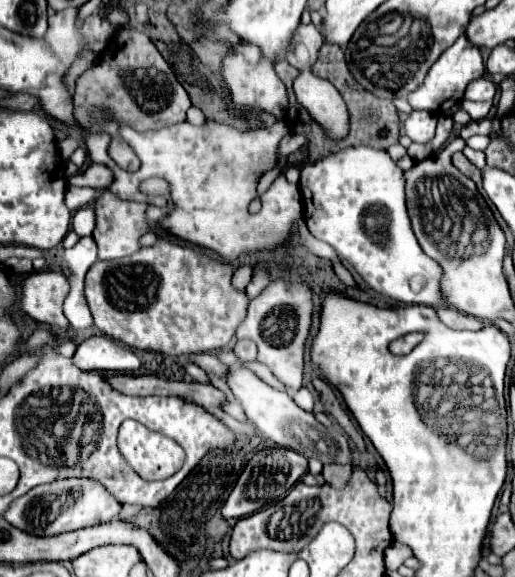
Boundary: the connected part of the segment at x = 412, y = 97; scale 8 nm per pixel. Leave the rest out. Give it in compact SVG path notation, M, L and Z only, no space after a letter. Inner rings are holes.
M462 35L430 67L424 83L416 91L412 91L408 95L408 103L412 105L412 109L426 109L426 111L434 111L434 113L450 113L464 99L466 87L472 81L480 79L482 75L484 75L484 59L482 59L482 53L480 53L480 49L476 45L472 45L468 41L466 35Z

